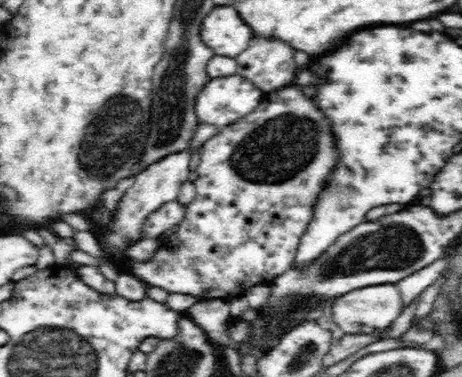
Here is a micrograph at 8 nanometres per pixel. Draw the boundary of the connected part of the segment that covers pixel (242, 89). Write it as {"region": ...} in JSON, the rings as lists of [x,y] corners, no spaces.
{"region":[[[231,75],[231,77],[219,77],[219,79],[211,79],[203,91],[199,91],[199,95],[195,97],[195,119],[197,119],[197,129],[193,133],[187,152],[189,155],[195,155],[203,149],[203,146],[211,139],[215,138],[219,131],[227,126],[233,125],[241,117],[247,117],[249,113],[255,111],[259,103],[263,101],[263,93],[257,91],[247,79],[239,77],[239,75]]]}

